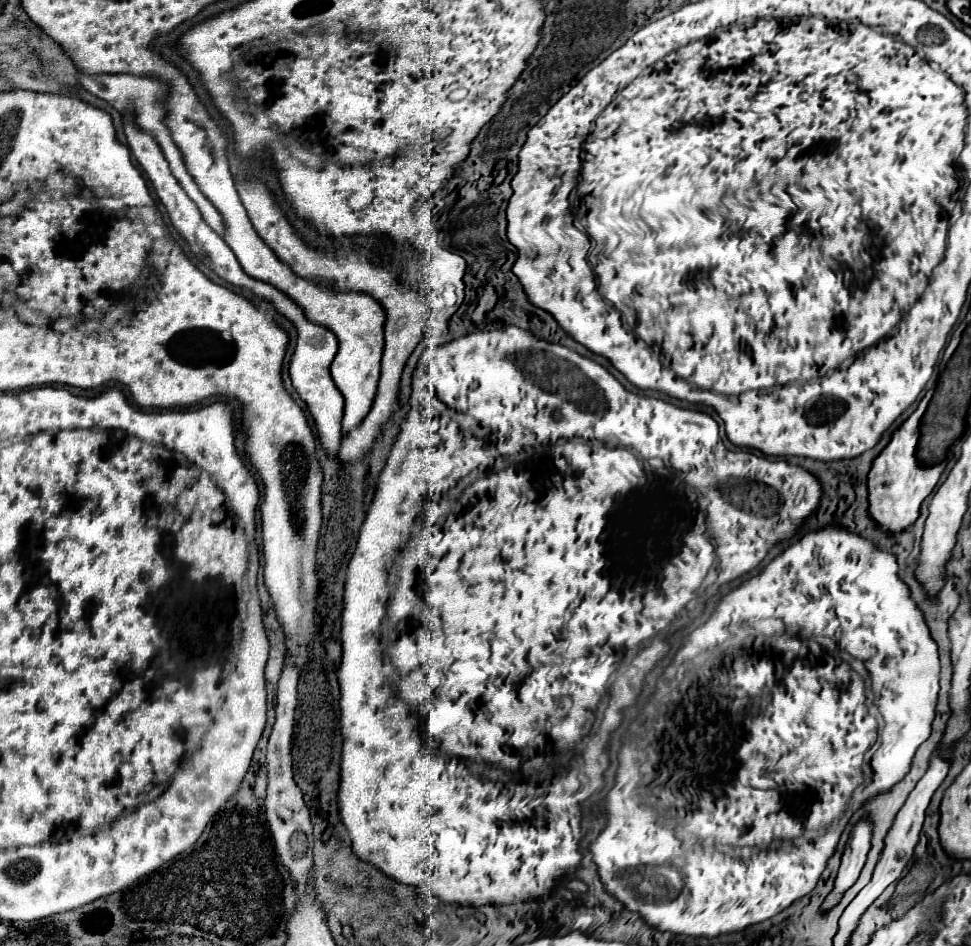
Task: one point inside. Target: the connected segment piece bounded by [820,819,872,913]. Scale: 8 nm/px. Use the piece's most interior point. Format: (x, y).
(858, 845)

